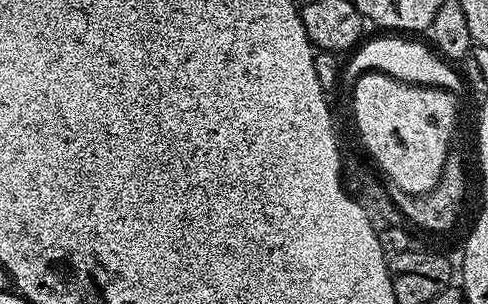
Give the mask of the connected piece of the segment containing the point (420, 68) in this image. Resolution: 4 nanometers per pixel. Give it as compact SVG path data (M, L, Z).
M386 35L377 39L368 39L362 42L349 57L342 72L342 80L346 84L353 84L357 79L369 71L382 72L384 75L395 77L404 83L417 86L439 87L443 91L449 91L454 95L464 90L465 82L461 73L442 56L437 54L426 42L411 41L409 37L401 35Z

